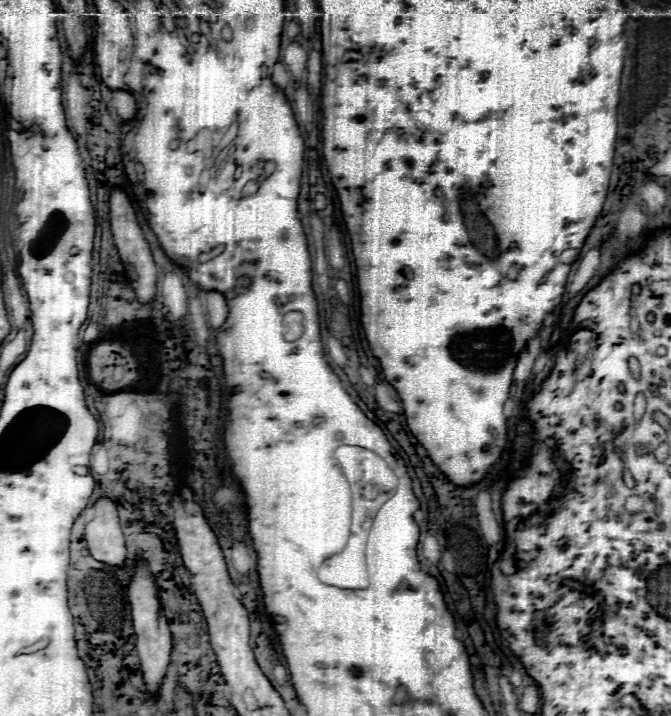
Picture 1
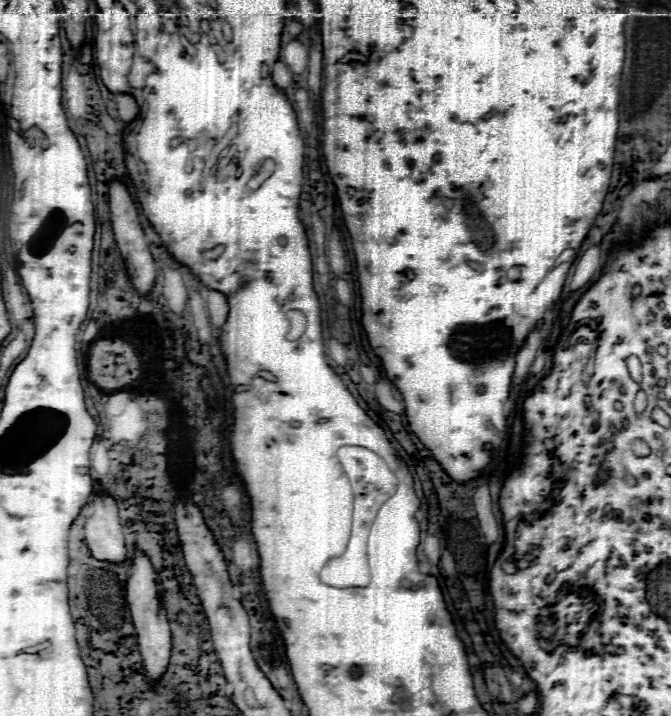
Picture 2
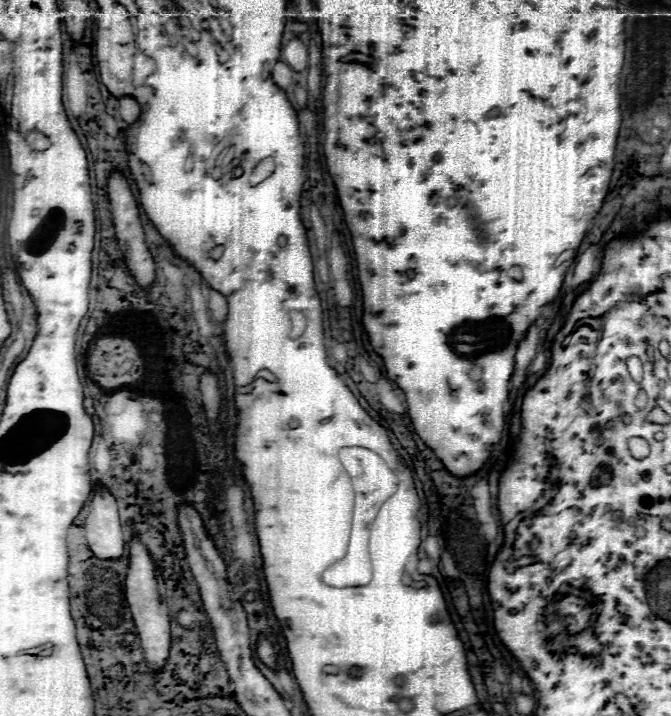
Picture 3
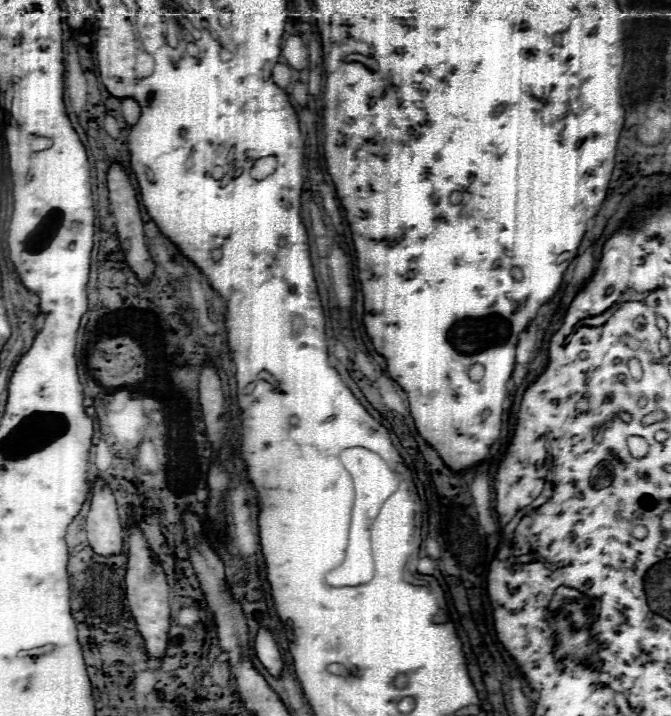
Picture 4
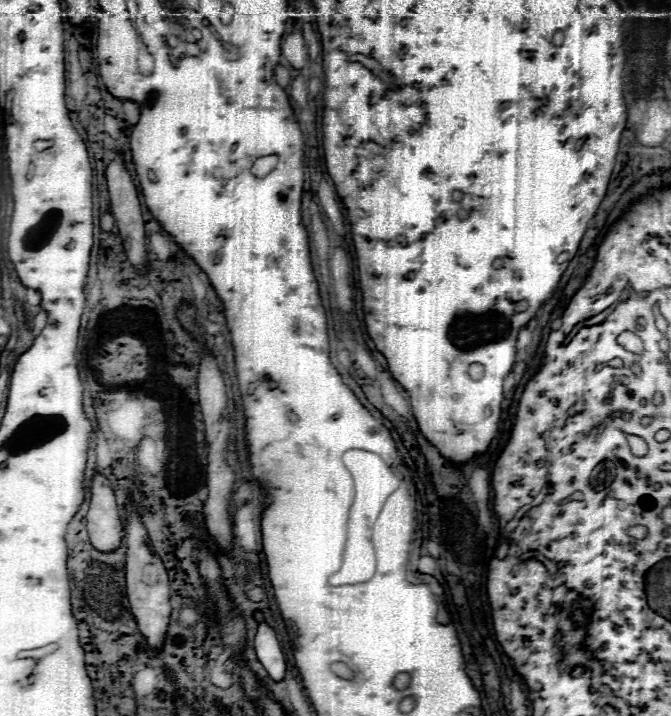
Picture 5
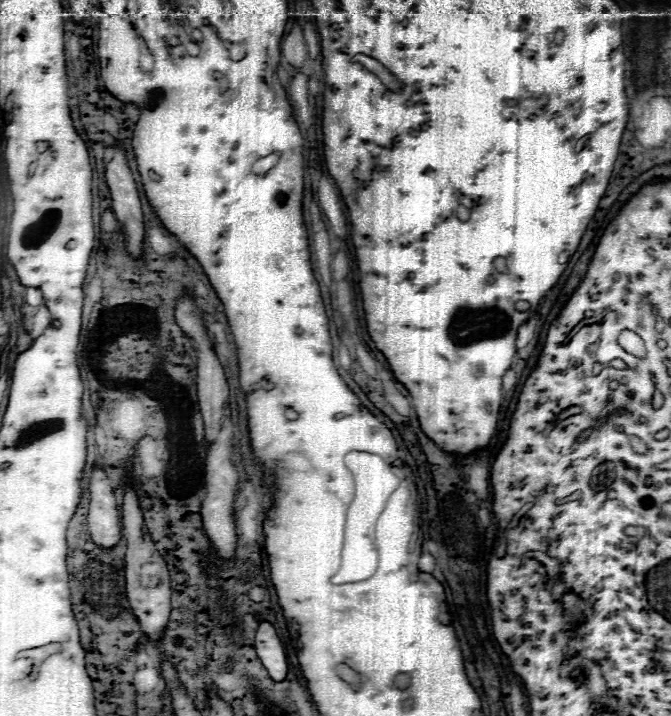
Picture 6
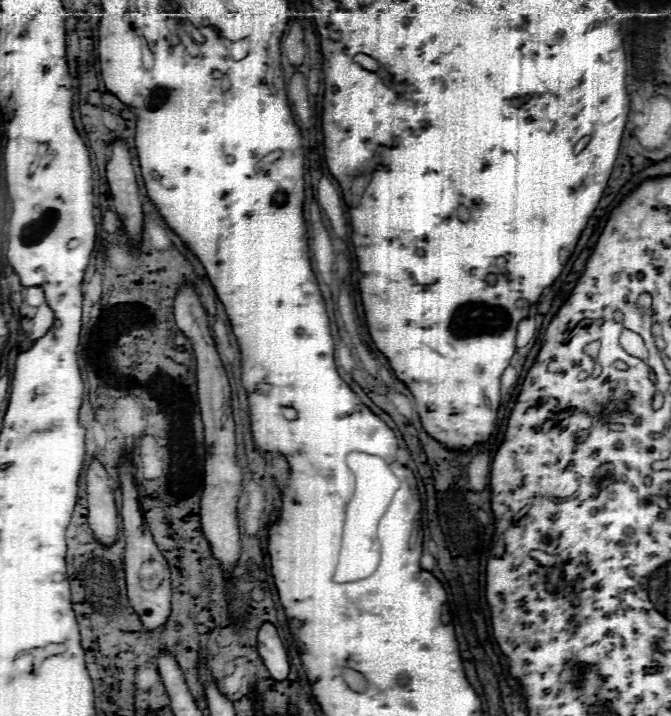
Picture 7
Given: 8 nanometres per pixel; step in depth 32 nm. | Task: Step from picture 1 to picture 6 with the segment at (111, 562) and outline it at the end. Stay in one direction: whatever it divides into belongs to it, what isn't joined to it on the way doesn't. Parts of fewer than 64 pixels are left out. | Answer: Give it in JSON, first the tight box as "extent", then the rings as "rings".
{"extent":[88,466,122,550],"rings":[[[98,466],[92,470],[88,492],[90,492],[90,512],[88,512],[90,538],[98,548],[110,550],[118,546],[122,526],[114,492],[110,488],[106,474]]]}

